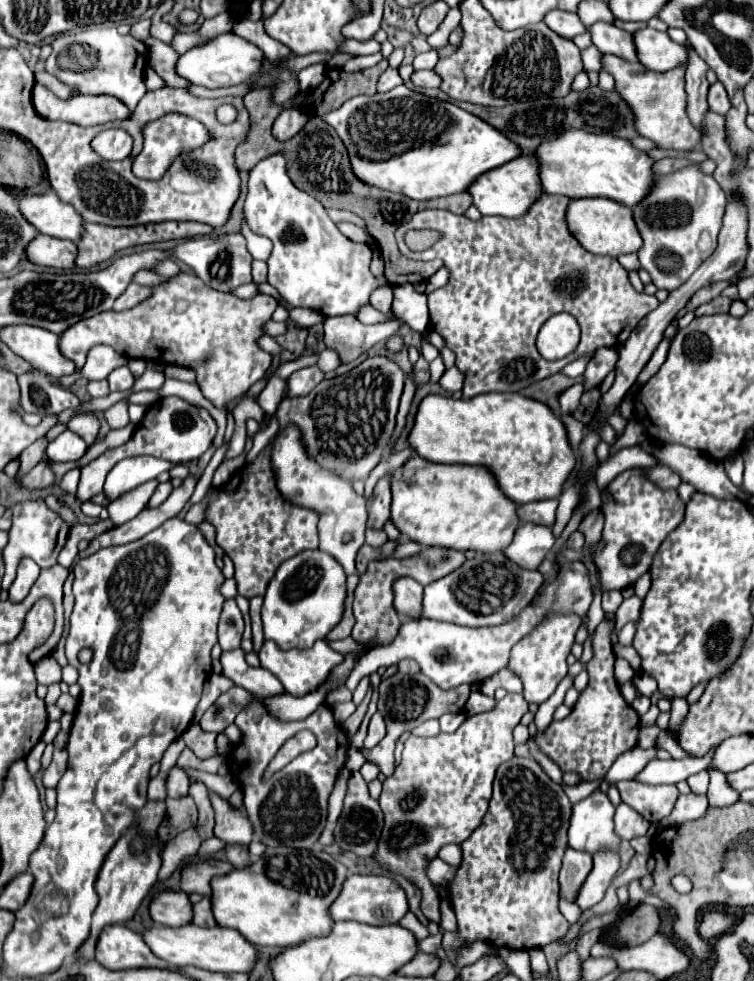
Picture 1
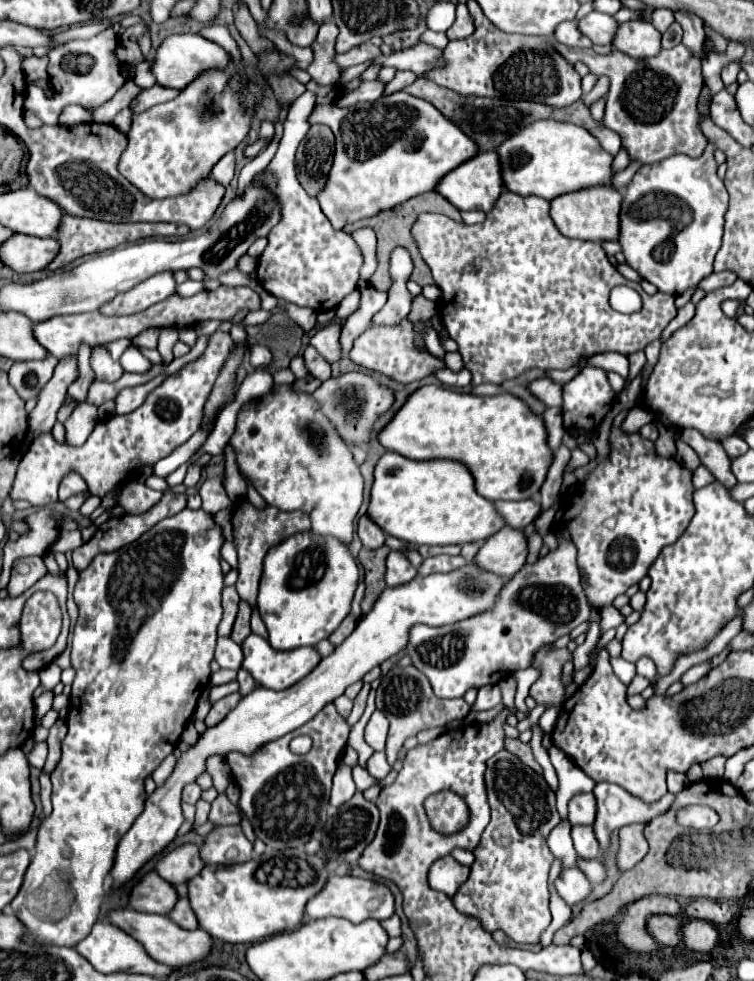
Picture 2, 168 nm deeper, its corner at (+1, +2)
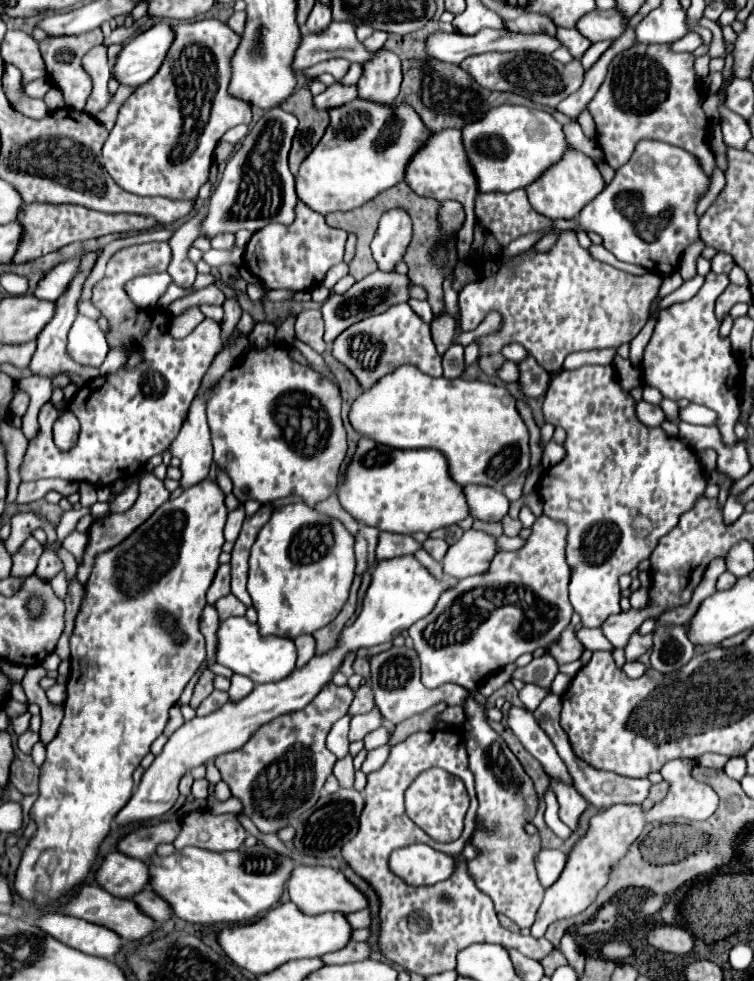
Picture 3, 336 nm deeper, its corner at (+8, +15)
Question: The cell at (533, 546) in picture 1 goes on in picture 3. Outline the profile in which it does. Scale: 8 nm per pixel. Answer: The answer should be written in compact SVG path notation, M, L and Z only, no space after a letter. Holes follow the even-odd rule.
M470 528L456 544L450 546L444 558L444 574L456 578L482 574L490 568L490 562L496 554L498 554L496 536Z

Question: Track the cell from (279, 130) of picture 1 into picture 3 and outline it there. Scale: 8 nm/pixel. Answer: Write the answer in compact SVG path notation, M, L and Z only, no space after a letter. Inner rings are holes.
M354 98L352 102L342 104L340 108L330 108L328 114L330 114L330 124L326 128L326 134L312 150L312 154L302 162L296 178L298 198L324 216L330 212L348 212L360 208L372 198L376 198L380 192L404 182L406 166L432 136L432 130L424 124L424 120L408 102L378 104L372 100Z

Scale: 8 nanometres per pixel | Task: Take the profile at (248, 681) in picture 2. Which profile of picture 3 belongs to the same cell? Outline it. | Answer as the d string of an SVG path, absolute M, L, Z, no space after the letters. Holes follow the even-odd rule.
M234 674L234 676L232 676L230 690L228 690L230 700L240 700L240 698L244 698L248 692L252 692L252 688L254 688L254 682L252 682L252 680Z

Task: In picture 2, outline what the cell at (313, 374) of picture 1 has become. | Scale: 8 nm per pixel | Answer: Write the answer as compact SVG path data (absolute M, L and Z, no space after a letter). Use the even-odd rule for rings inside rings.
M307 345L303 351L303 357L305 357L305 365L307 365L311 377L317 377L321 381L331 377L331 365L325 361L325 357L319 355L319 351L315 351L315 347Z

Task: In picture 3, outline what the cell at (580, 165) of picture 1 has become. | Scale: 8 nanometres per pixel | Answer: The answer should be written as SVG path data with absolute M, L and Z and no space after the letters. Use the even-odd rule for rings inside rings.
M500 106L492 108L488 116L476 124L468 124L462 130L464 146L468 148L468 160L476 172L480 192L512 192L536 182L548 168L564 158L568 150L574 150L566 140L562 124L544 110L526 106Z

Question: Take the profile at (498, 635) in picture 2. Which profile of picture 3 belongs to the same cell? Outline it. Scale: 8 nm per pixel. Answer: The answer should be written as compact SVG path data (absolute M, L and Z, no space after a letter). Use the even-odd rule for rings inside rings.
M548 516L536 518L532 526L532 534L526 544L516 552L498 552L490 564L490 570L478 576L464 578L456 584L456 588L444 592L440 596L436 608L412 624L410 638L414 640L414 650L422 662L422 684L428 688L438 688L442 684L460 684L466 690L474 690L480 680L506 664L512 664L518 656L526 652L534 652L536 648L550 646L560 632L570 624L574 614L572 604L568 600L568 582L570 568L566 564L566 532L568 526L560 520L552 520Z

